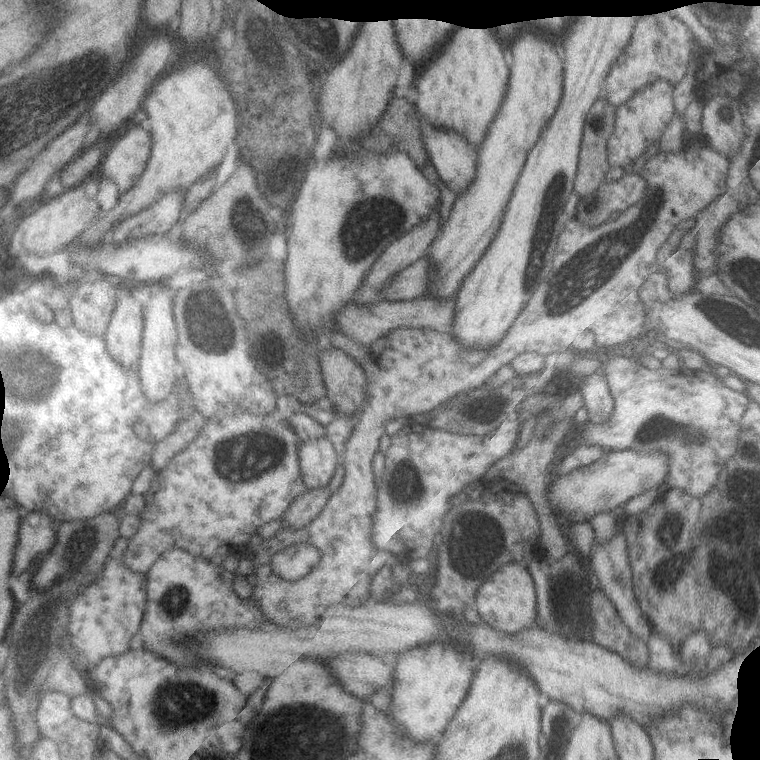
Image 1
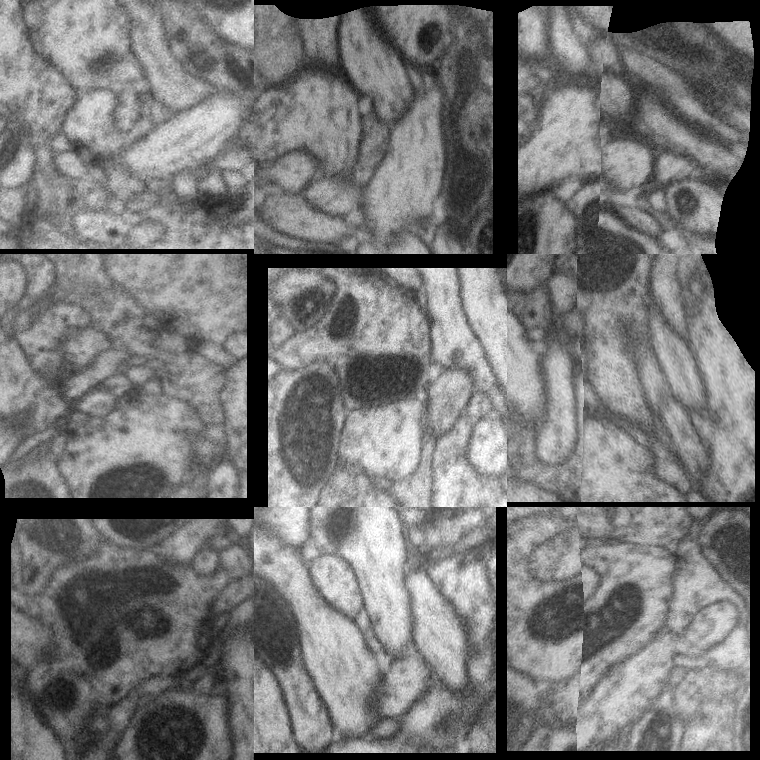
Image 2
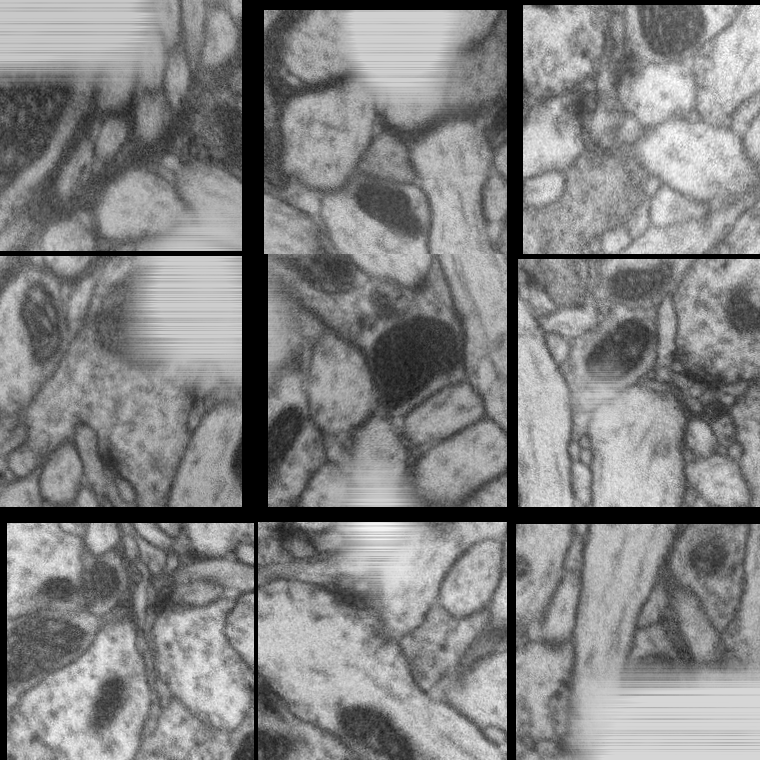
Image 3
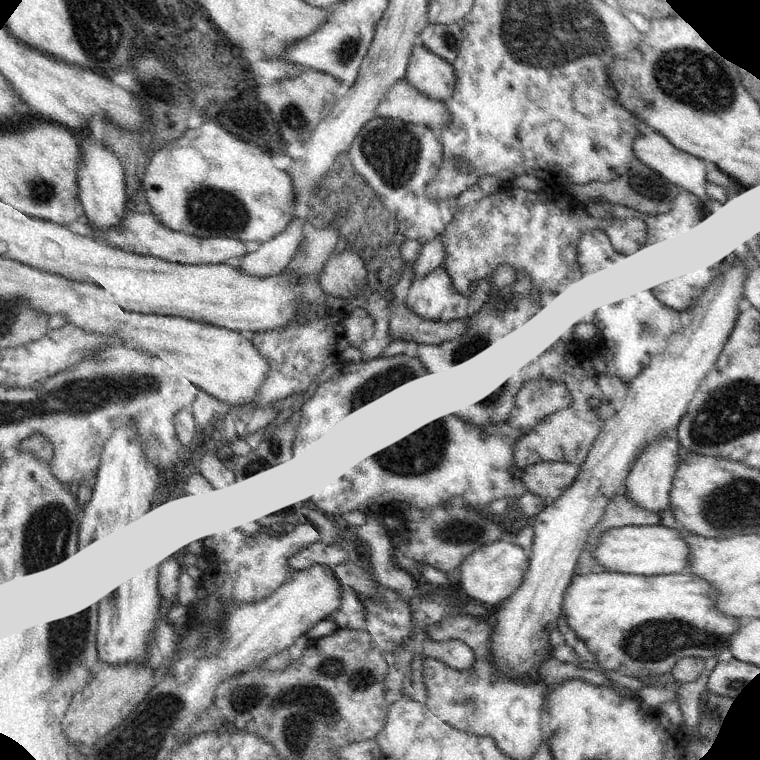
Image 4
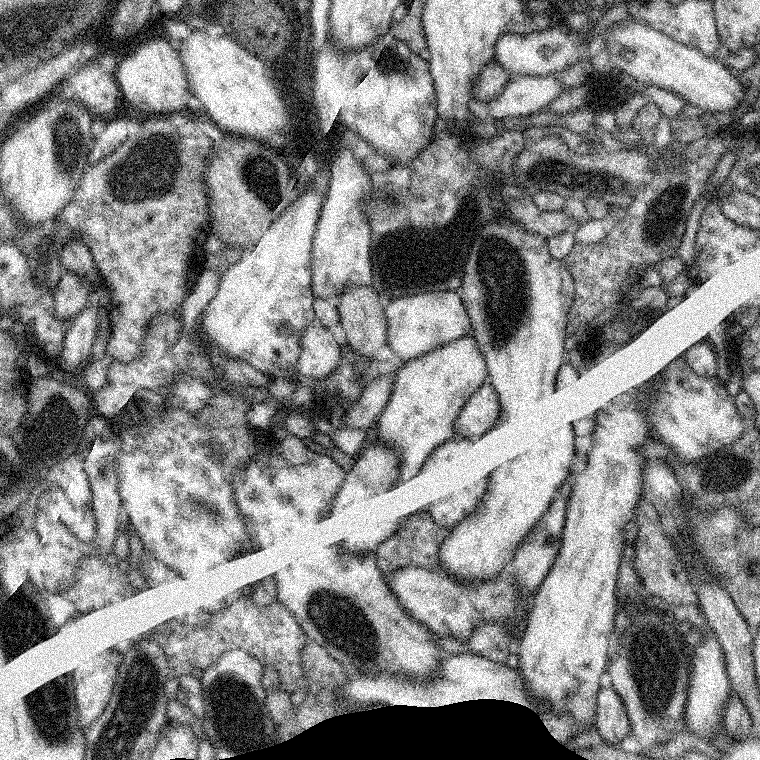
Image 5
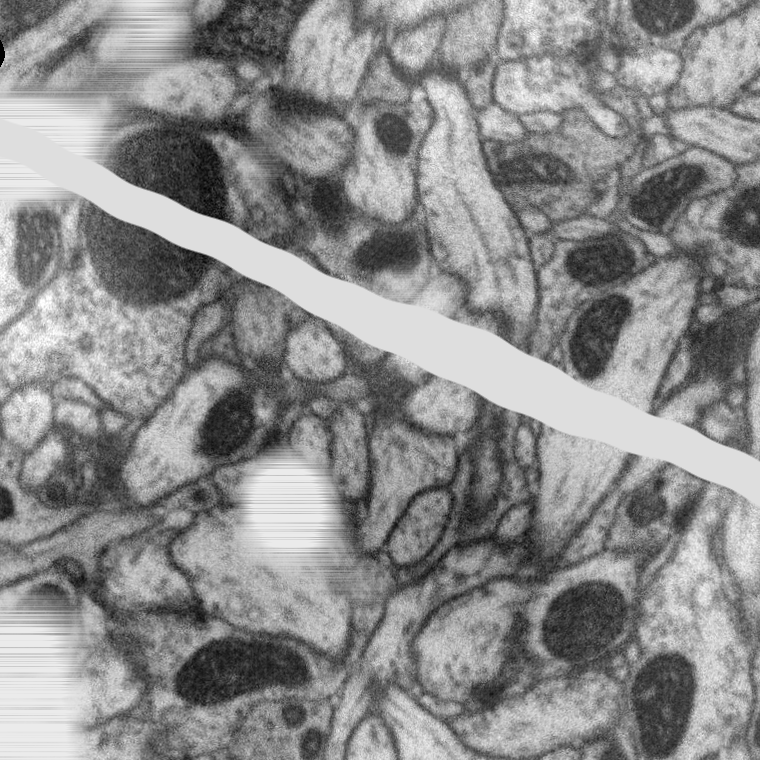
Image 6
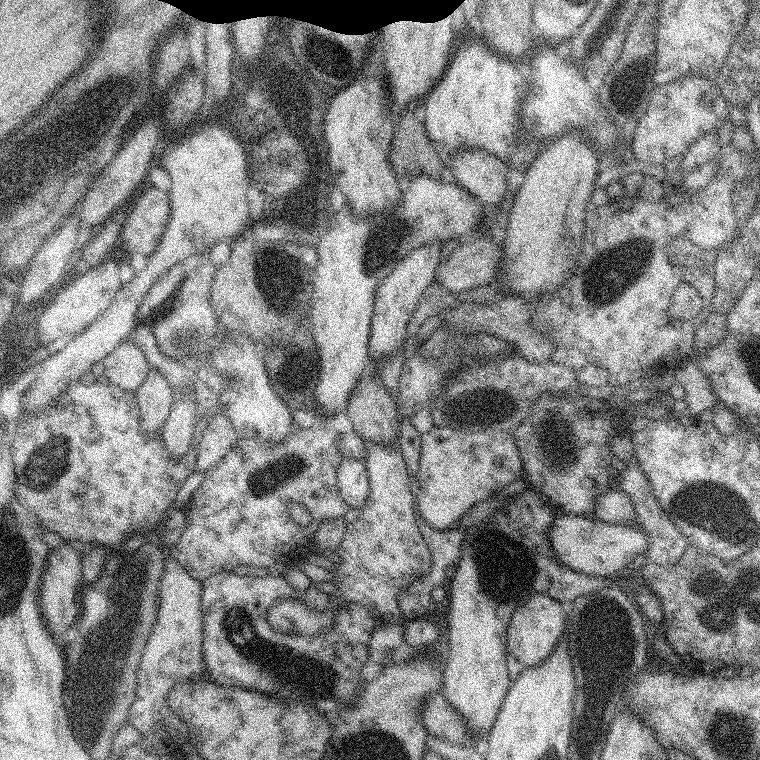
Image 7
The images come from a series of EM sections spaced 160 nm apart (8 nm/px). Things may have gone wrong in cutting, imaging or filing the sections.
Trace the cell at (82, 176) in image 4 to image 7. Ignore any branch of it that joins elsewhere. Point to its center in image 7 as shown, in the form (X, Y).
(486, 179)

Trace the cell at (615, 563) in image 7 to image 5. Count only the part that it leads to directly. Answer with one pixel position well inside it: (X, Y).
(480, 410)

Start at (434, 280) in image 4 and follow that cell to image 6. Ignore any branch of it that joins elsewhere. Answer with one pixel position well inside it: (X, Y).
(310, 439)

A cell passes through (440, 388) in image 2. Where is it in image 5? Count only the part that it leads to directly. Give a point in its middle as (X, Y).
(361, 316)

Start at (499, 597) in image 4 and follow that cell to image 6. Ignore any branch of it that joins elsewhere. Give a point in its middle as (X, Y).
(417, 531)

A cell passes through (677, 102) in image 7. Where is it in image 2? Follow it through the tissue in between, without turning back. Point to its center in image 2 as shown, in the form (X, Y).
(90, 125)

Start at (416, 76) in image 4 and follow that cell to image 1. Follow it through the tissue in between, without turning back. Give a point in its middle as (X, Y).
(123, 338)

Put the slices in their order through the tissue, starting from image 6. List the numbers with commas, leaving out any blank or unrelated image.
6, 3, 5, 2, 7, 1, 4

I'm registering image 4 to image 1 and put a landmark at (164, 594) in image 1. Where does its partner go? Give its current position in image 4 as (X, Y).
(654, 319)

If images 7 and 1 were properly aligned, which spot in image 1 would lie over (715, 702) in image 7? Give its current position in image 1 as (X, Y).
(673, 696)

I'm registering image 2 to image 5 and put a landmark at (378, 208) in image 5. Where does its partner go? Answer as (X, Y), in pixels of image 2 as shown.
(427, 325)

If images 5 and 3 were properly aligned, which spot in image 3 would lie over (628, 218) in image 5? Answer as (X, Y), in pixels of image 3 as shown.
(615, 323)

